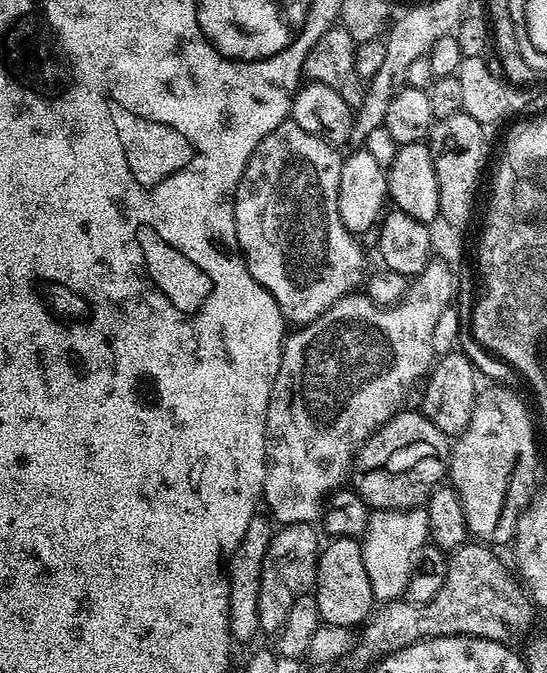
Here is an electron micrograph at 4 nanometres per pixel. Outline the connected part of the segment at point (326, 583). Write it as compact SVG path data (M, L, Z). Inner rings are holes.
M345 536L329 539L323 545L314 585L318 614L323 623L355 629L363 625L374 611L370 578L366 578L366 562L362 562L360 545L359 539L351 540Z

